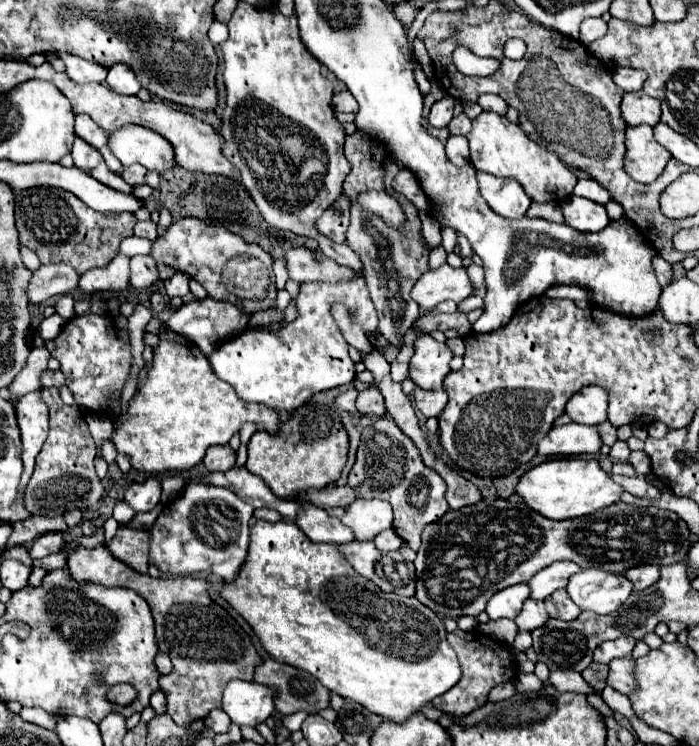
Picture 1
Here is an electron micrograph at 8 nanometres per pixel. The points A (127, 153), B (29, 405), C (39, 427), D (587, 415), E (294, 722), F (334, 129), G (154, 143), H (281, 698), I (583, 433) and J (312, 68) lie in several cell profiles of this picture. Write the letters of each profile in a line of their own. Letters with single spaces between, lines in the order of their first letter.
A G
B C
D
E
F J
H
I

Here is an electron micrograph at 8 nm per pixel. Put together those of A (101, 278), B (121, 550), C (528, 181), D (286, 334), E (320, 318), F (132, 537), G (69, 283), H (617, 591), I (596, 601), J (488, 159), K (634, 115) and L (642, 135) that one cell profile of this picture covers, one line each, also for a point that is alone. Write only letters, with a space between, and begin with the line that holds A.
A
B F
C J
D E
G
H I
K
L

